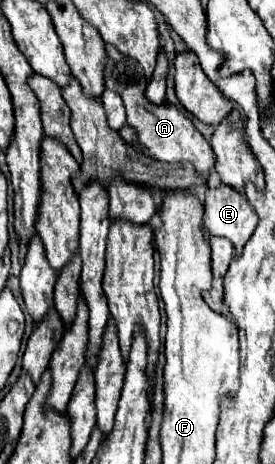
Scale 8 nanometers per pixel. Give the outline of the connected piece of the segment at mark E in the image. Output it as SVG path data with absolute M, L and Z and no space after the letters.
M218 186L218 188L208 188L206 190L206 202L204 202L204 228L208 230L210 236L224 236L232 242L234 246L234 258L242 254L244 244L252 236L256 228L256 214L252 206L248 204L244 194L234 194L228 186Z

